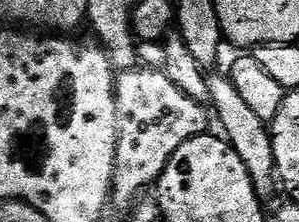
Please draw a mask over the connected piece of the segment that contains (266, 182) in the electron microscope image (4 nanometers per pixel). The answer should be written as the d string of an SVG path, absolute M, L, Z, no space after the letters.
M211 74L207 85L211 95L209 102L211 106L214 105L223 138L227 139L228 144L234 149L234 153L238 153L238 157L242 157L242 165L246 165L246 169L250 173L250 181L254 185L257 197L261 201L268 201L272 190L278 187L274 145L269 124L264 123L262 117L255 116L255 112L247 107L246 101L239 96L238 89L234 87L229 76Z

